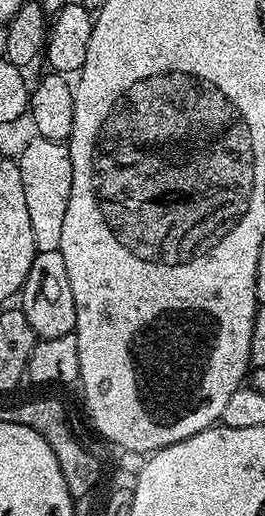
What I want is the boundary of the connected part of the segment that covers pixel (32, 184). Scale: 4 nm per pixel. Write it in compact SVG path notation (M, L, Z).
M60 140L33 141L19 155L23 187L27 198L27 211L35 233L38 252L56 252L63 238L63 218L67 214L67 202L71 198L71 154Z

